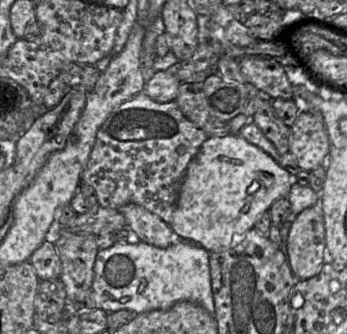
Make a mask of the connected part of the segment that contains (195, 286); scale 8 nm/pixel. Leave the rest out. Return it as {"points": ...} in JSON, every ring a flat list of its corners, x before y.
{"points":[[129,229,126,243,115,242,111,247,99,249,94,263,94,279,92,291,95,296,96,308,107,313,127,309,135,314,165,310,179,301,190,301,202,306,214,315,214,298,211,288,209,267,210,253,204,248,187,242,176,241,166,248,159,248,138,239,134,239,134,232]]}

